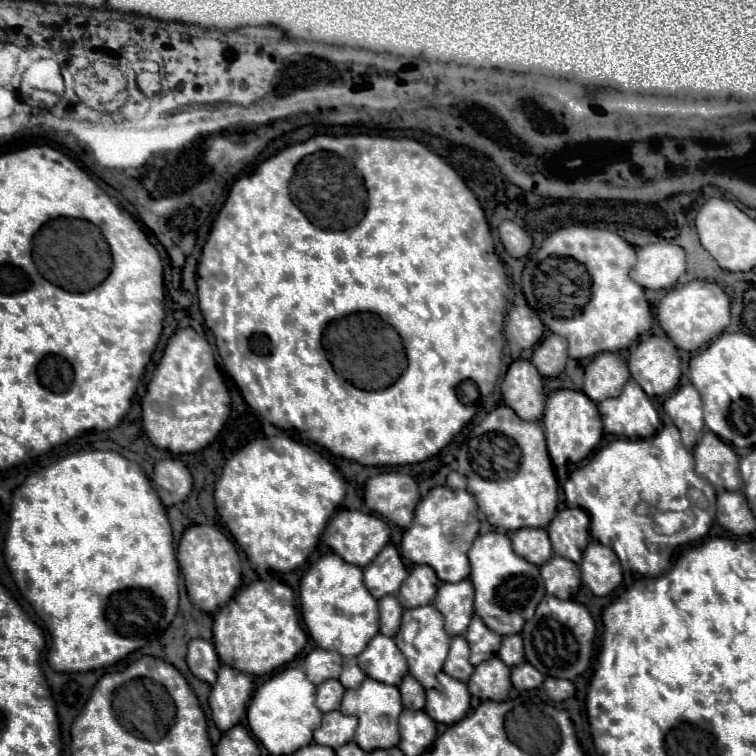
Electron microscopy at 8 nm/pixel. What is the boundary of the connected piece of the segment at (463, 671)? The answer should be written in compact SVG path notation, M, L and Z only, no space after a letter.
M458 635L452 639L450 643L450 651L448 651L448 657L444 661L444 673L458 679L458 681L468 681L474 667L470 665L470 651L468 651L468 641Z

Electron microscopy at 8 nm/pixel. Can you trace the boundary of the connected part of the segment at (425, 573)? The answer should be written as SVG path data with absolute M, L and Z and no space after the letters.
M416 565L406 577L406 581L402 583L400 591L396 593L396 599L404 609L428 605L436 597L438 585L440 581L436 579L436 573L432 571L432 567Z

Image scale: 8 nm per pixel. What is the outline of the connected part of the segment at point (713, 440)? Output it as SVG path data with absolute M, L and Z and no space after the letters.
M706 429L698 445L688 451L696 459L696 473L708 479L718 491L740 491L742 489L738 455L716 433Z

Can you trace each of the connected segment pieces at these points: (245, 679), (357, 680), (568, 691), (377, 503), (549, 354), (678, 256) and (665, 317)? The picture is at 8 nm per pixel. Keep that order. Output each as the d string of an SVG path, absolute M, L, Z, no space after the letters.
M222 665L218 679L212 685L208 703L212 709L212 721L220 731L234 727L246 713L248 701L252 697L252 677L236 671L234 667Z
M348 659L344 661L344 667L342 667L342 673L338 677L338 681L346 687L346 689L356 689L360 687L360 683L366 679L366 675L360 671L360 667L356 665L356 661Z
M546 677L544 679L544 691L552 701L564 701L568 697L574 695L574 685L572 681L564 681L564 679L556 679L556 677Z
M386 471L370 477L366 481L364 505L380 515L384 521L398 527L408 527L412 523L414 507L420 499L416 481L406 473Z
M548 335L542 343L534 347L534 355L530 361L540 371L540 375L556 377L566 365L568 359L566 349L568 349L566 339L560 339L560 335Z
M650 243L638 249L638 263L632 267L630 277L646 289L668 289L684 273L684 249L674 243Z
M692 279L670 289L662 297L656 317L660 327L666 331L666 335L674 341L678 349L698 351L730 325L730 297L718 283Z

